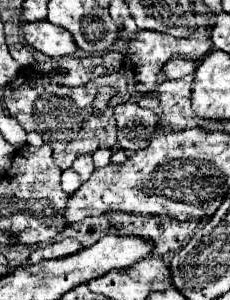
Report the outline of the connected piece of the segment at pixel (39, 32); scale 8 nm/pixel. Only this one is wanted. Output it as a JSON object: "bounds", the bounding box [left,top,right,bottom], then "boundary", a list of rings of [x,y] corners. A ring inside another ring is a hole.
{"bounds":[23,20,77,58],"boundary":[[[47,20],[27,22],[23,26],[23,36],[29,46],[47,56],[61,58],[77,52],[77,44],[71,40],[71,32],[67,32],[65,28],[57,28]]]}

